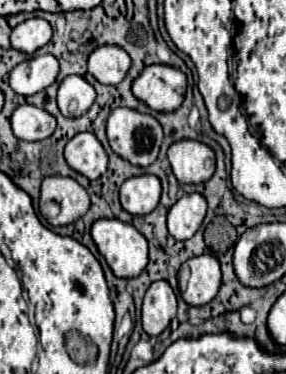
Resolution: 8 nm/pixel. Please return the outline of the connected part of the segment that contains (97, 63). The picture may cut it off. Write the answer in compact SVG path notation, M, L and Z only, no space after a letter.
M101 45L91 51L87 61L89 73L105 85L117 85L123 81L131 67L131 57L123 47L117 45Z

